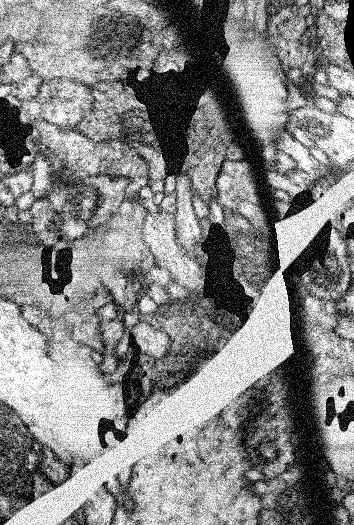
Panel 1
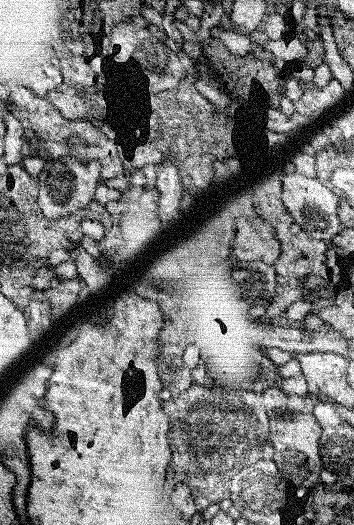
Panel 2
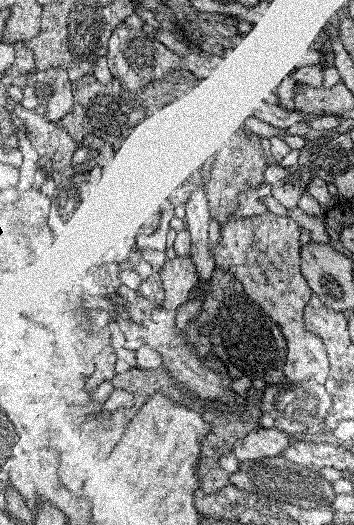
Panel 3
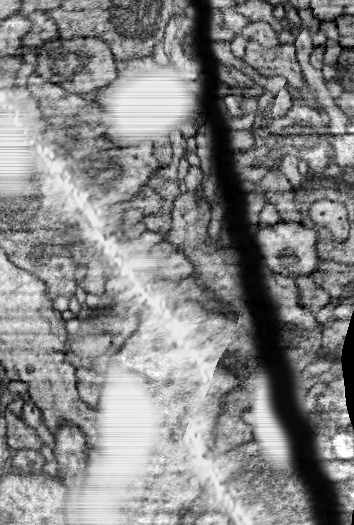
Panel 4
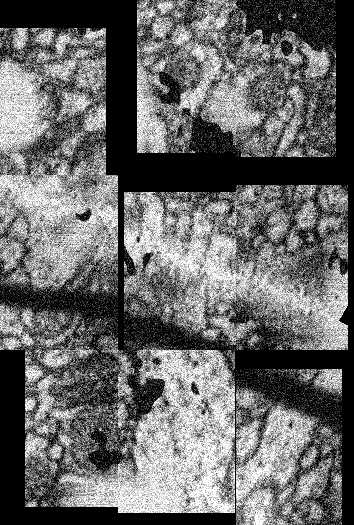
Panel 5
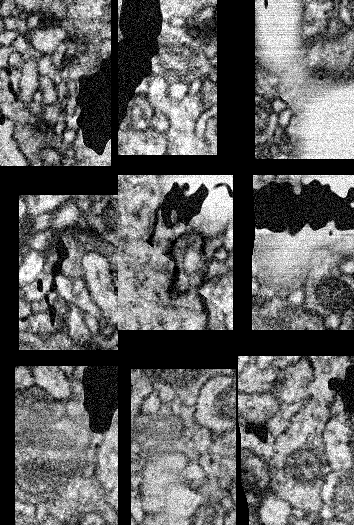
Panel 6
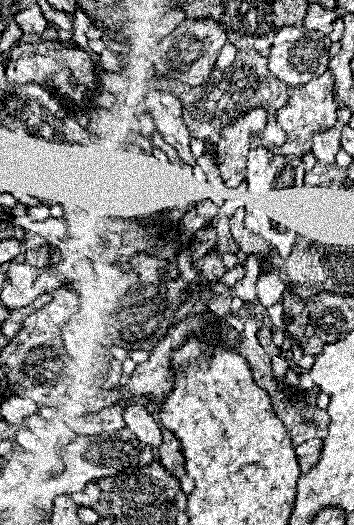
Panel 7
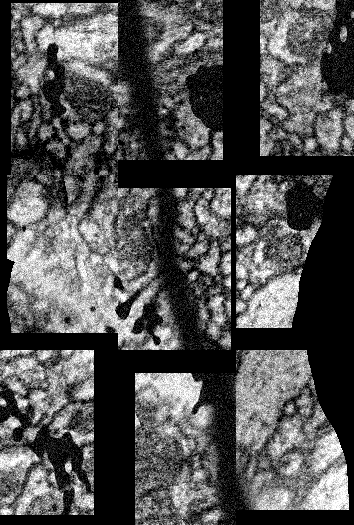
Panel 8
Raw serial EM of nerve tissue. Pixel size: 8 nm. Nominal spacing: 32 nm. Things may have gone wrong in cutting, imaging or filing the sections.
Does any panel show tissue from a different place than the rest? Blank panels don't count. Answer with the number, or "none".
none

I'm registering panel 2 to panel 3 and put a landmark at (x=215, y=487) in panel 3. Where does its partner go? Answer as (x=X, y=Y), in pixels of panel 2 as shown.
(x=182, y=387)

